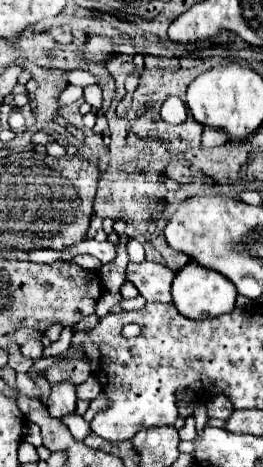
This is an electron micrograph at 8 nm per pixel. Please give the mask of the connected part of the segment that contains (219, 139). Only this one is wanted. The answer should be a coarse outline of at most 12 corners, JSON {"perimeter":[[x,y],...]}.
{"perimeter":[[205,127],[201,143],[213,148],[225,144],[228,136],[221,130]]}

